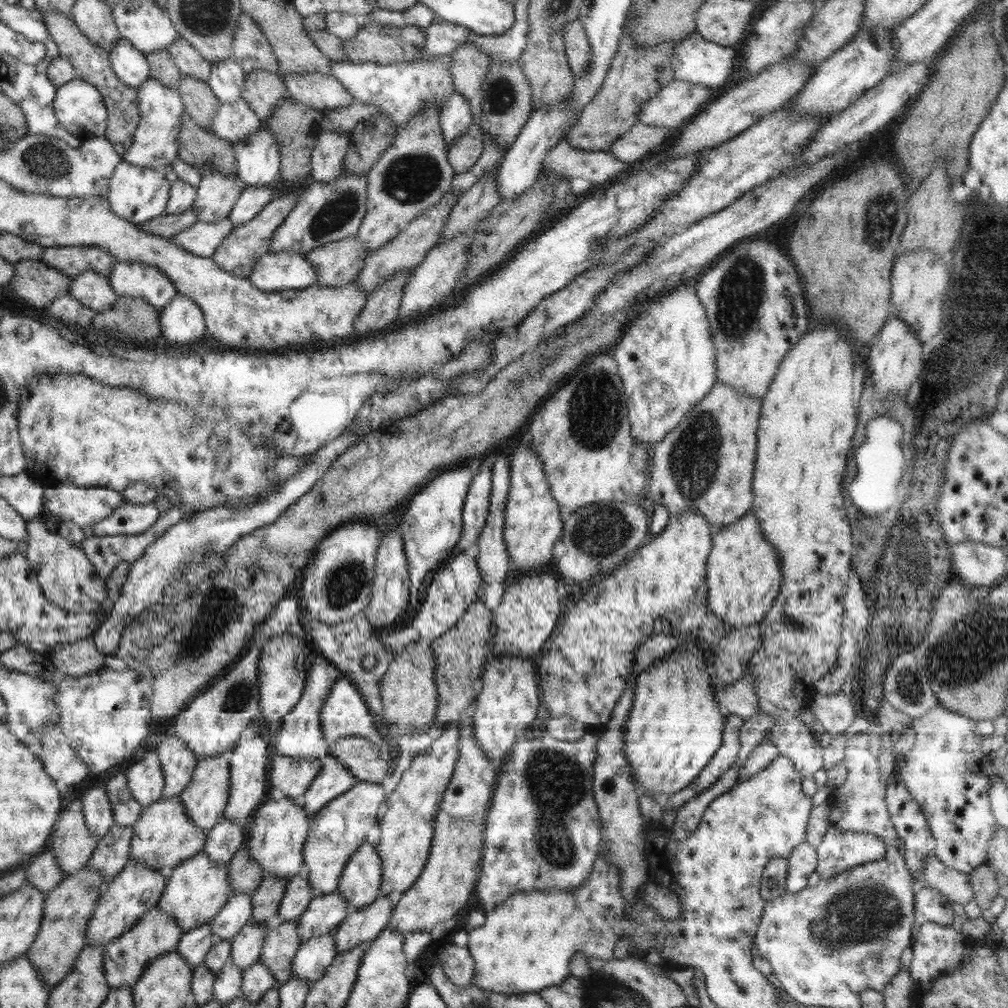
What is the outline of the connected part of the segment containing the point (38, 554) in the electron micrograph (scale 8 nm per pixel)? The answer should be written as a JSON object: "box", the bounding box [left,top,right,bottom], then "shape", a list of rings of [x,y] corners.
{"box":[23,516,108,614],"shape":[[[40,516],[27,521],[27,534],[29,538],[23,552],[41,584],[45,597],[75,614],[100,609],[108,596],[105,581],[98,576],[94,565],[75,541],[48,530]]]}

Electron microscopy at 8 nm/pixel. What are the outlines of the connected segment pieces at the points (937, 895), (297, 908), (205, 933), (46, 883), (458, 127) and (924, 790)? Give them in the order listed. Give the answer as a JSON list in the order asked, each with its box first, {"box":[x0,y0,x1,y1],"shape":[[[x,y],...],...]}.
[{"box":[915,887,954,927],"shape":[[[922,887],[915,894],[915,910],[922,914],[926,921],[933,922],[942,927],[950,927],[954,920],[952,901],[948,900],[938,890]]]},{"box":[277,875,312,921],"shape":[[[296,875],[287,880],[286,890],[277,910],[282,921],[299,918],[312,900],[310,891],[312,888],[308,879]]]},{"box":[175,922,214,968],"shape":[[[207,922],[207,924],[202,924],[184,933],[175,950],[193,968],[203,964],[206,953],[210,950],[214,941],[212,928],[209,926],[209,922]]]},{"box":[24,846,65,893],"shape":[[[48,846],[36,855],[29,864],[24,866],[25,882],[40,892],[48,893],[65,877],[58,863],[55,861],[54,848]]]},{"box":[439,90,472,147],"shape":[[[455,90],[450,98],[443,102],[439,114],[442,136],[447,147],[454,144],[455,140],[468,130],[472,119],[468,99]]]},{"box":[896,707,998,875],"shape":[[[943,707],[932,708],[926,715],[912,720],[916,741],[912,749],[900,753],[897,758],[896,774],[906,786],[908,793],[918,802],[927,820],[928,829],[935,838],[933,853],[946,866],[969,875],[977,866],[987,862],[990,839],[998,824],[992,814],[988,792],[992,783],[998,781],[994,775],[991,755],[982,753],[982,734],[977,731],[976,721],[951,712]]]}]

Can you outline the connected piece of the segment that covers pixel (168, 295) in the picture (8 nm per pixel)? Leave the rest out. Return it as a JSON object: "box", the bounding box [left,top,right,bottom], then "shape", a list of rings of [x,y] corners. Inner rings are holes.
{"box":[108,262,177,312],"shape":[[[117,262],[108,277],[118,297],[144,299],[158,312],[177,296],[171,278],[143,262]]]}

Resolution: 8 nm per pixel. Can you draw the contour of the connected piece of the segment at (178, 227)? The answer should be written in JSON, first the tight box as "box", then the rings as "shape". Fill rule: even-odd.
{"box":[137,208,198,239],"shape":[[[194,208],[180,214],[162,214],[151,219],[152,220],[148,222],[137,224],[138,229],[146,233],[151,233],[152,235],[170,239],[172,239],[172,236],[180,234],[182,230],[186,230],[186,228],[189,228],[198,222],[198,217]]]}

